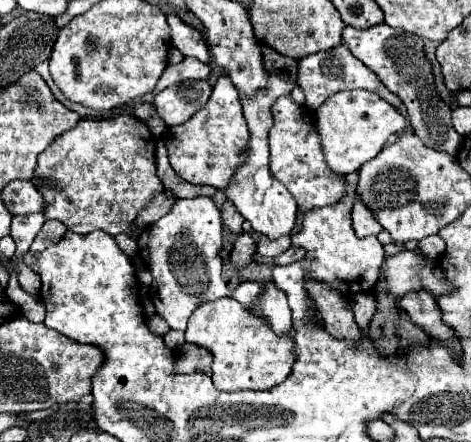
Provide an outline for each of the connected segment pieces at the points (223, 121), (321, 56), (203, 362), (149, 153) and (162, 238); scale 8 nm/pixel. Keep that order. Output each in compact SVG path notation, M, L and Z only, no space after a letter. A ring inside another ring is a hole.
M225 74L219 76L207 106L187 122L179 126L167 126L161 134L161 140L167 146L169 164L177 176L191 184L209 184L217 190L227 188L249 148L249 128L243 118L239 94L233 82Z
M335 46L333 50L323 50L323 52L315 52L311 56L305 56L299 60L299 74L297 74L297 84L305 90L305 104L313 110L317 110L317 106L321 106L321 102L325 102L325 98L329 98L329 94L341 92L341 90L353 90L353 88L365 88L365 90L373 90L379 92L389 104L399 106L401 100L391 94L383 82L377 78L377 74L373 74L369 68L365 68L365 64L361 64L347 46Z
M185 344L179 352L181 356L177 356L177 370L183 374L189 372L205 372L211 366L211 354L207 350L203 350L201 346L193 346L193 344Z
M117 114L113 118L81 118L75 128L57 136L39 156L37 172L31 180L45 196L45 218L55 218L77 234L103 230L105 234L117 236L119 232L129 232L129 224L147 206L151 194L163 190L155 166L155 138L147 124L131 114Z
M197 196L177 200L167 216L163 216L157 224L151 226L151 230L147 228L139 236L137 244L145 266L153 274L153 284L149 292L151 302L155 304L157 314L173 330L185 330L189 316L199 304L217 300L221 296L229 296L227 284L221 280L223 270L223 260L219 256L219 250L223 246L221 212L211 198Z

